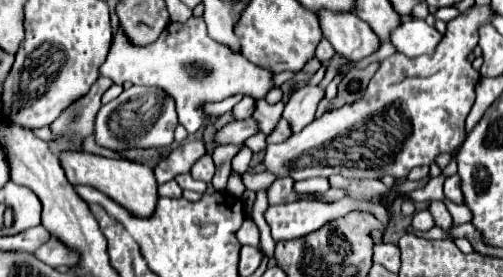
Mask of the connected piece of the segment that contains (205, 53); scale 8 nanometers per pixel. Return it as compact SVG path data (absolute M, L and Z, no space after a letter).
M190 17L188 21L170 23L154 43L134 45L128 41L122 25L118 25L112 39L110 53L100 65L100 75L112 79L112 83L122 85L126 81L144 87L158 87L166 91L176 101L178 121L188 133L196 133L206 117L204 105L222 101L230 95L242 93L262 99L272 87L272 73L252 65L238 51L212 41L206 35L206 25L202 17Z

